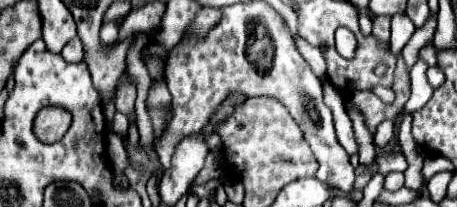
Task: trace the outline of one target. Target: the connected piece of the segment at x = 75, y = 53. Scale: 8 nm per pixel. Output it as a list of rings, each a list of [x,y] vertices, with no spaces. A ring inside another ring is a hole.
[[[74,38],[70,40],[64,48],[62,48],[62,58],[66,58],[68,62],[78,62],[78,60],[84,60],[86,56],[86,50],[84,50],[84,44],[80,38]]]

